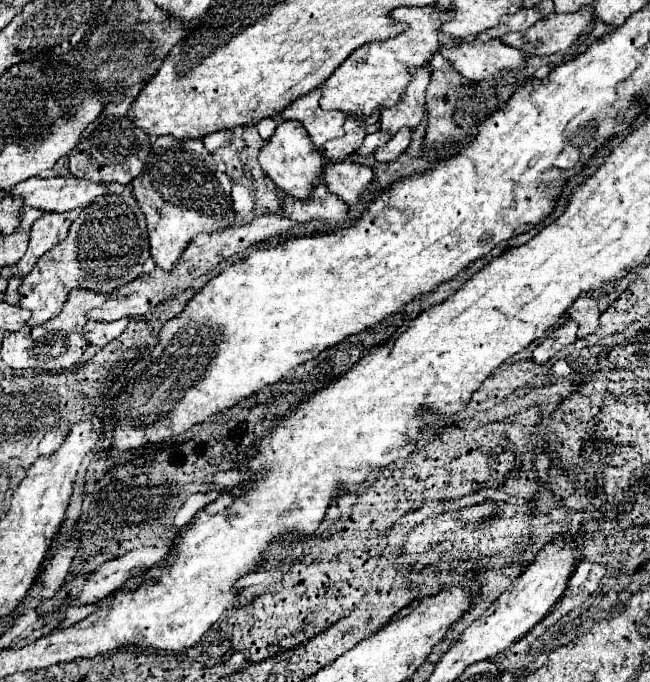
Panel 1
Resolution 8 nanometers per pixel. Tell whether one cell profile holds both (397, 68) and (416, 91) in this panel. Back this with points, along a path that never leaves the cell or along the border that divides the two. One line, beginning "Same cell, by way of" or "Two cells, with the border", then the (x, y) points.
Two cells, with the border (379, 120), (383, 108), (393, 107), (396, 103), (401, 102), (402, 95), (405, 94), (406, 87), (412, 80), (410, 69), (430, 64)

